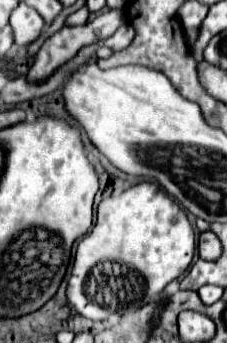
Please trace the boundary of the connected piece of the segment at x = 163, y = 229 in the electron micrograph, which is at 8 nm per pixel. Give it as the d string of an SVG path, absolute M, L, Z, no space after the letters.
M142 181L120 195L102 199L98 205L96 225L76 247L72 277L66 289L68 301L80 315L92 321L104 321L112 313L144 307L152 295L160 295L170 281L184 274L192 255L194 231L186 211L156 183Z

